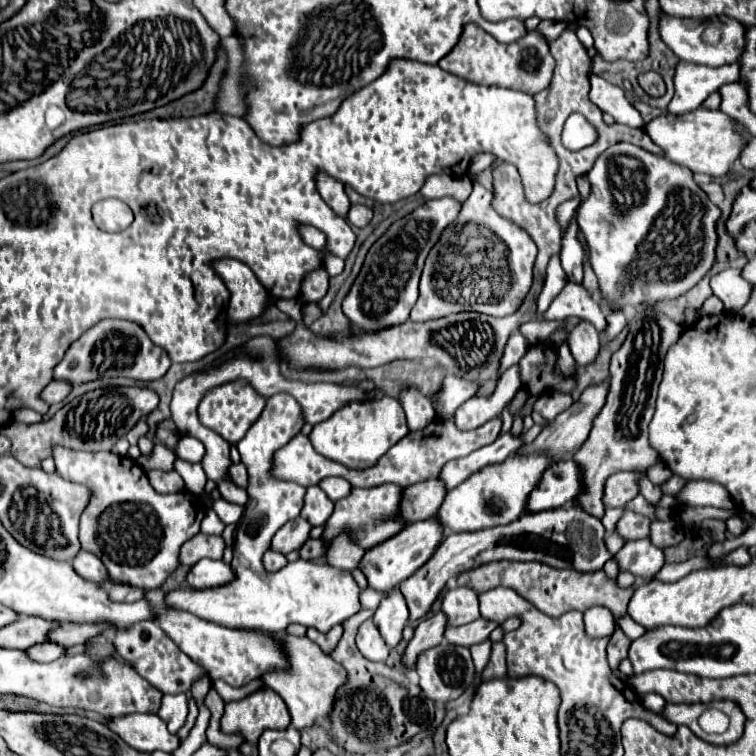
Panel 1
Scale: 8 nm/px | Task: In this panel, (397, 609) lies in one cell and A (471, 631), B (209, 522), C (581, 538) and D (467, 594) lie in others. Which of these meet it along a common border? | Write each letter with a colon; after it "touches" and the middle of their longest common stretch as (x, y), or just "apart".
A: apart
B: apart
C: touches (405, 602)
D: apart

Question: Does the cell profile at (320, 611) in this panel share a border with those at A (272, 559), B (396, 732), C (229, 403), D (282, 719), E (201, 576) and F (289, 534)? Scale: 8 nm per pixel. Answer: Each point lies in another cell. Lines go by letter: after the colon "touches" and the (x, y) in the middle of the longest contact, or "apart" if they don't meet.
A: touches (264, 565)
B: touches (350, 616)
C: touches (254, 422)
D: apart
E: touches (217, 585)
F: touches (281, 527)

